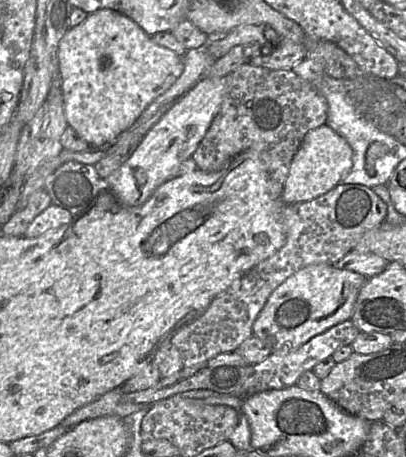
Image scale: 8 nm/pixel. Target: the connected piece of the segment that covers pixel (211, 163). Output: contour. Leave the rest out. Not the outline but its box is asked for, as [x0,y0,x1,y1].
[195,63,328,198]

